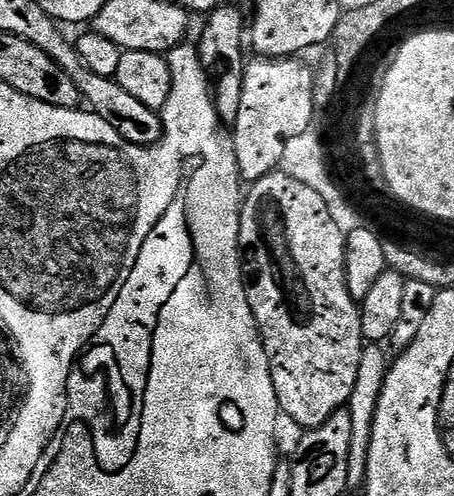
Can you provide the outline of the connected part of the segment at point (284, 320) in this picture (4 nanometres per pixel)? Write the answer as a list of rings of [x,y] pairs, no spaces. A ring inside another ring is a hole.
[[[281,169],[273,170],[252,184],[241,204],[239,241],[247,301],[265,346],[277,406],[301,429],[323,425],[323,421],[348,404],[367,344],[361,328],[360,306],[347,289],[345,237],[329,219],[323,197]]]

